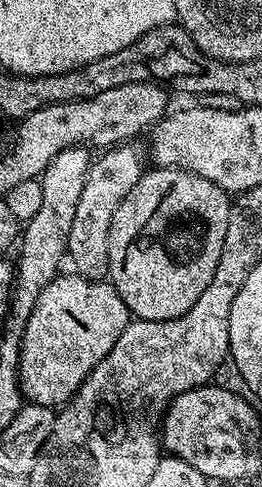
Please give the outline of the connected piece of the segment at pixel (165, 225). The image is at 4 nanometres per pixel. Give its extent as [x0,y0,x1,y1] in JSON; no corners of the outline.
[108,167,231,321]

